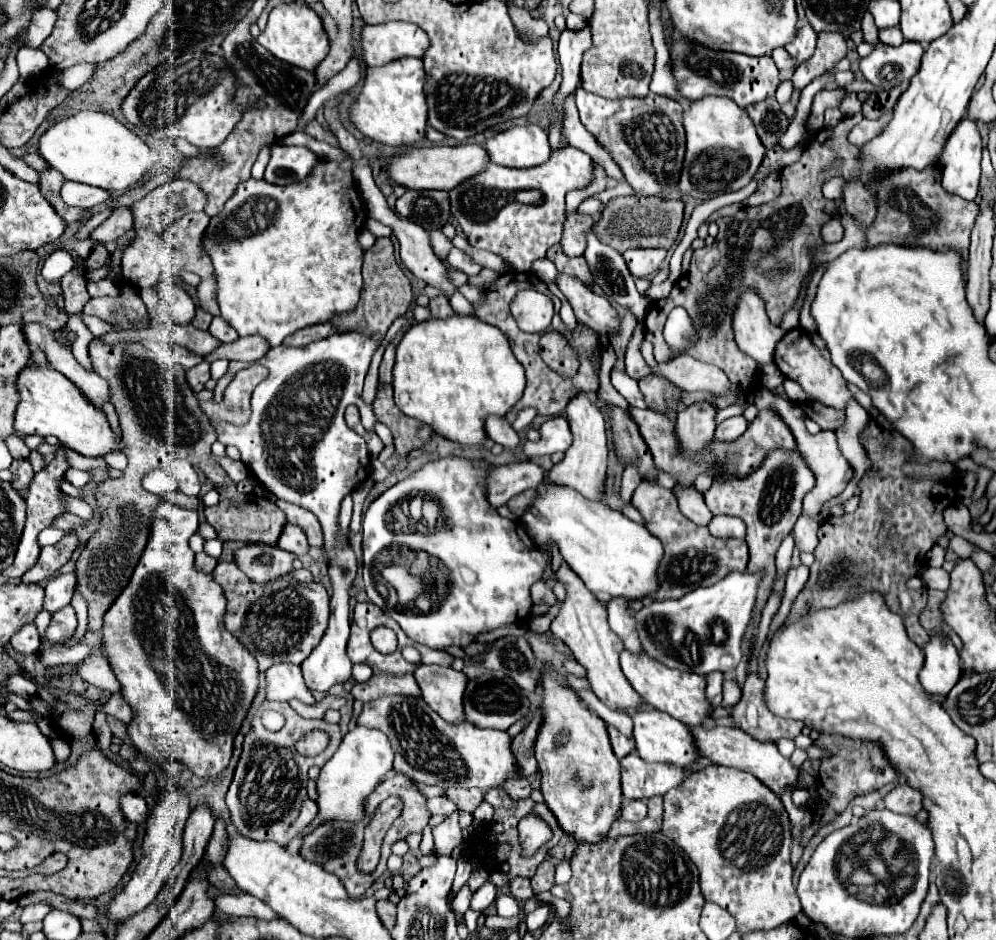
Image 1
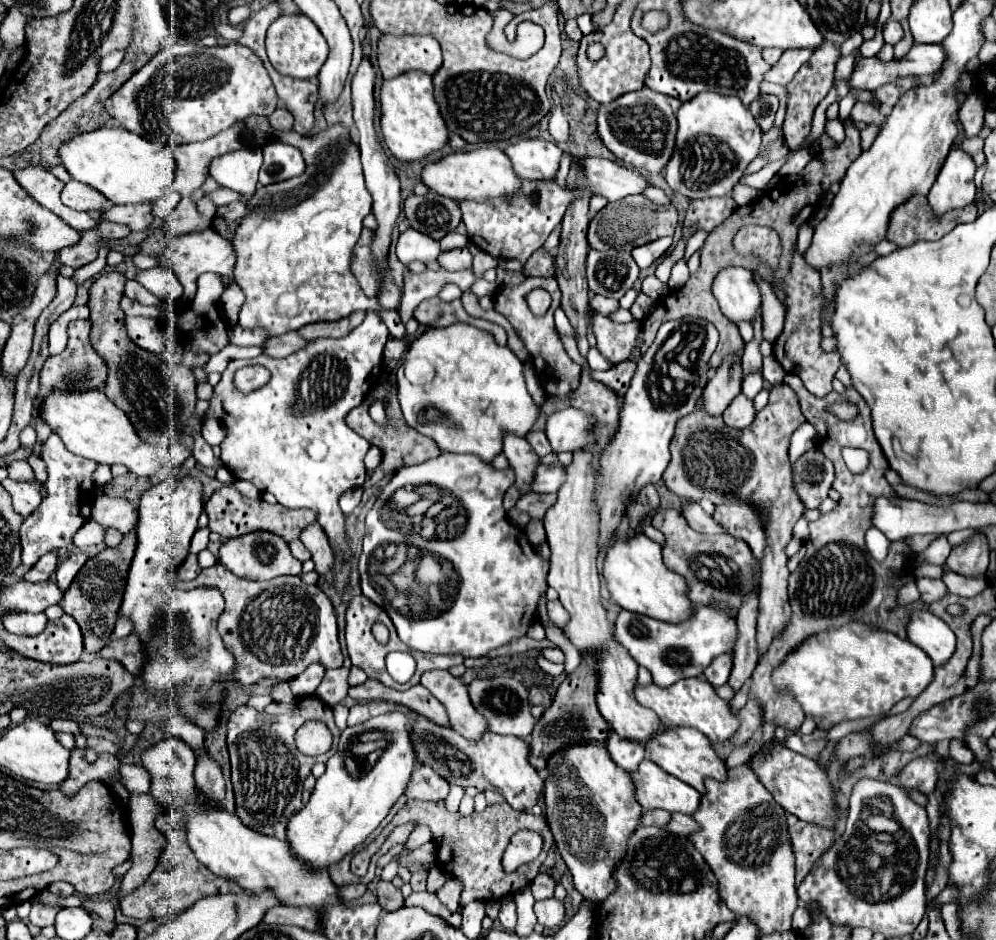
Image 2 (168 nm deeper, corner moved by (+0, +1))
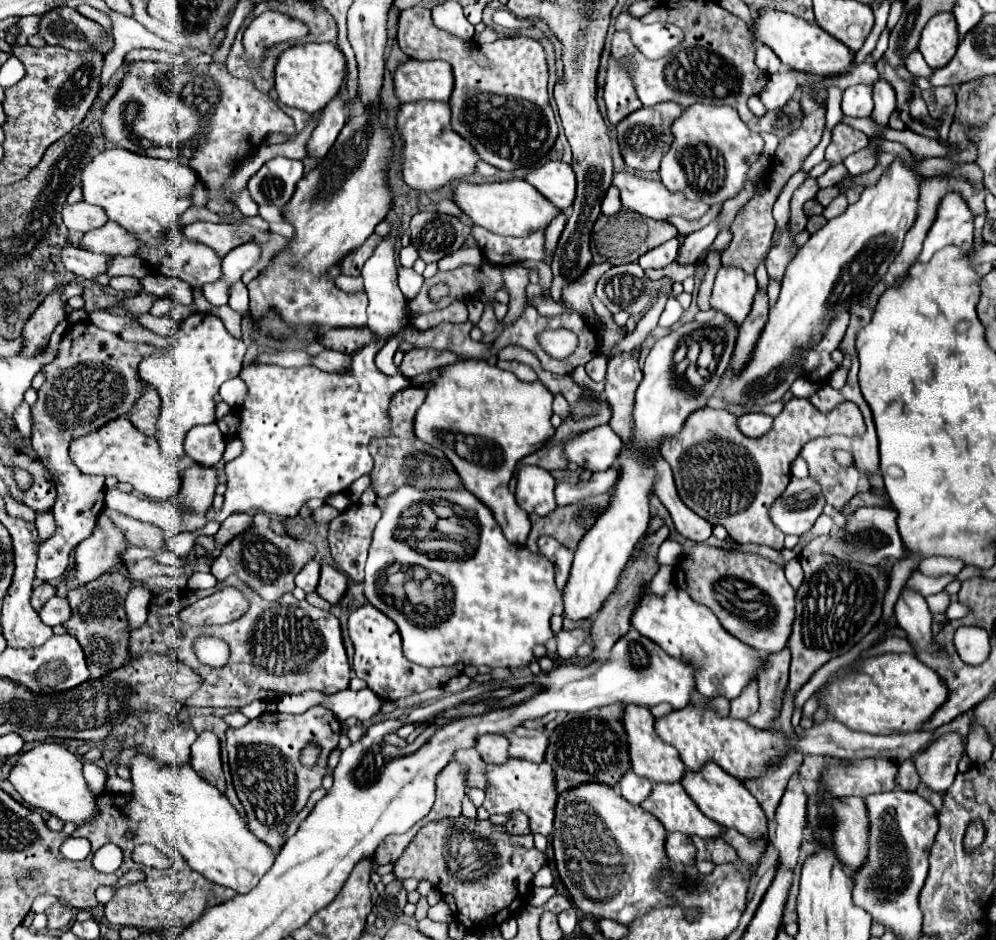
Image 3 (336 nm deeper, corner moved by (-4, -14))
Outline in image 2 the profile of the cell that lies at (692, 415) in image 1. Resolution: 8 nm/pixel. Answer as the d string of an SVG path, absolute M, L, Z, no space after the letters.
M725 357L723 365L715 371L703 389L703 411L713 417L721 415L741 393L741 381L741 361L737 357Z

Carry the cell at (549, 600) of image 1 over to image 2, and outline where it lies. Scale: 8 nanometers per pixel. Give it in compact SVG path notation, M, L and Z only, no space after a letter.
M555 599L555 601L547 601L547 611L549 611L551 621L557 623L557 625L563 629L563 625L565 625L567 619L569 619L569 613L563 609L563 605L559 603L559 599Z

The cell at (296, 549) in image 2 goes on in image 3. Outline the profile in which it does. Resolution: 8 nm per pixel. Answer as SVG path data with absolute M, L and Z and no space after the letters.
M311 560L311 562L295 576L295 586L301 588L305 594L309 594L309 592L315 592L317 582L319 582L319 562Z

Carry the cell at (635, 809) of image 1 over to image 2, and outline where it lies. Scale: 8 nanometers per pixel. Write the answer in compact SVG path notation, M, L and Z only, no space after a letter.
M651 809L651 811L645 811L641 815L641 825L657 825L657 827L665 827L665 823L669 821L671 813L667 811L661 811L661 809Z

